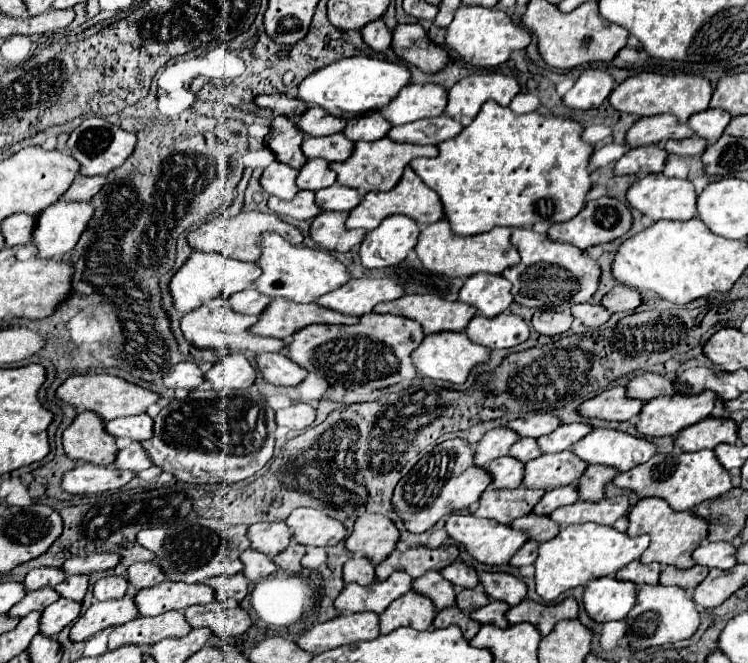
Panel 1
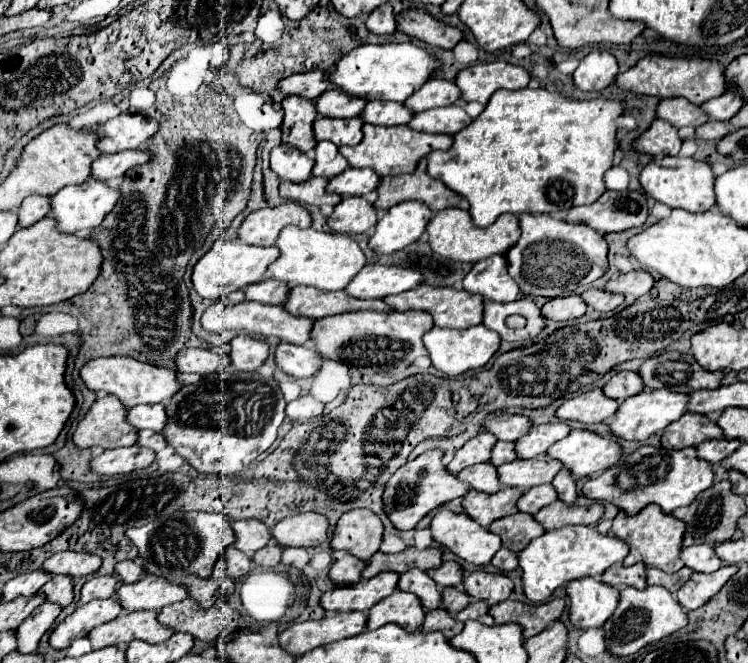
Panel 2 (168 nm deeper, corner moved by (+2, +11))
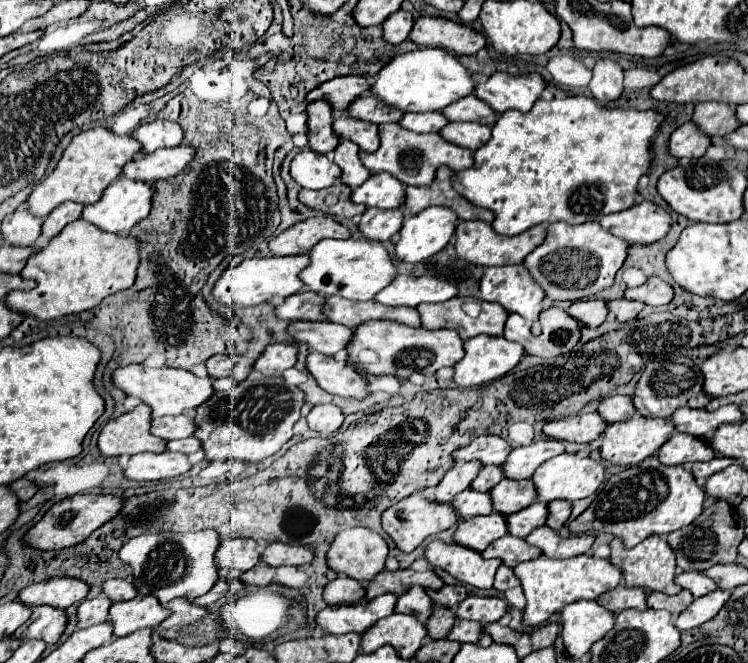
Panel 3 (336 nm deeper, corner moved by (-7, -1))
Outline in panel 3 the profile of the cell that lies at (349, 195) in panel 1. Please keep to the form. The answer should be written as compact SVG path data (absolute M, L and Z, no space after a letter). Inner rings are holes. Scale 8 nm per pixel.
M373 174L365 184L357 186L351 194L357 204L395 204L395 206L375 206L375 208L399 208L405 204L405 186L391 174Z

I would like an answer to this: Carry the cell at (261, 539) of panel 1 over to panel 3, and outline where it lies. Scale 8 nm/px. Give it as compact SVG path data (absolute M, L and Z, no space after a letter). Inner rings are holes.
M243 538L223 540L215 552L215 564L219 570L229 568L239 574L251 570L259 562L259 558L261 554L257 550L257 544L253 540L243 540Z

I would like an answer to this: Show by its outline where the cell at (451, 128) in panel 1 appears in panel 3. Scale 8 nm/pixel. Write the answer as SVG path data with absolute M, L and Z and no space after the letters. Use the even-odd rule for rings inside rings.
M449 122L441 130L441 136L445 136L451 144L477 150L491 138L491 128L477 122Z

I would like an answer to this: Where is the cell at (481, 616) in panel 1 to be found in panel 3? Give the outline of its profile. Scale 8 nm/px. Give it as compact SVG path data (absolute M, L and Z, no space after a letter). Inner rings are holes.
M465 620L455 622L453 630L447 634L447 640L455 640L461 644L479 644L479 646L489 646L493 642L487 634L481 632L479 624L465 622Z

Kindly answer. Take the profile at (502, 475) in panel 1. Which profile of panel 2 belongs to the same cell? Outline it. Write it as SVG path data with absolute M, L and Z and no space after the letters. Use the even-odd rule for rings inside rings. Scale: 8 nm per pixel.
M490 462L468 466L462 472L458 472L458 476L470 484L470 490L480 490L480 492L492 494L492 492L500 490L500 486L502 486L498 468Z

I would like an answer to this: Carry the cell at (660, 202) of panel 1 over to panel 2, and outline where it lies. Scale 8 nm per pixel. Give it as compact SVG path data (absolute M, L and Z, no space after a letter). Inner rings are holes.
M664 156L654 158L640 172L640 184L646 196L652 196L656 202L666 204L668 208L682 208L688 212L706 212L714 206L714 174L708 162L694 158Z

